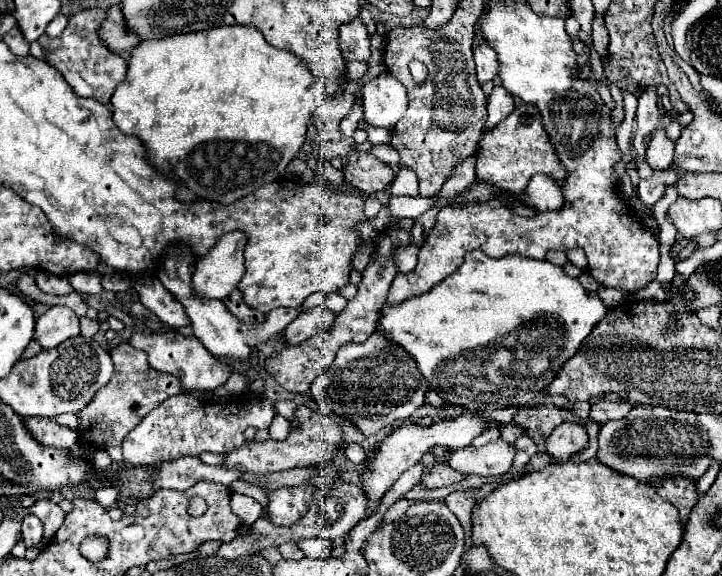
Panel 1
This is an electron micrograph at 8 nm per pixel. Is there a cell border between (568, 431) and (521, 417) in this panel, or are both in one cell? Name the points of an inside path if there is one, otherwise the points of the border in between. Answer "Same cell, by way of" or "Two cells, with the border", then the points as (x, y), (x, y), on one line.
Two cells, with the border (546, 451), (545, 440), (557, 426), (560, 426), (563, 422), (574, 421), (584, 425)

